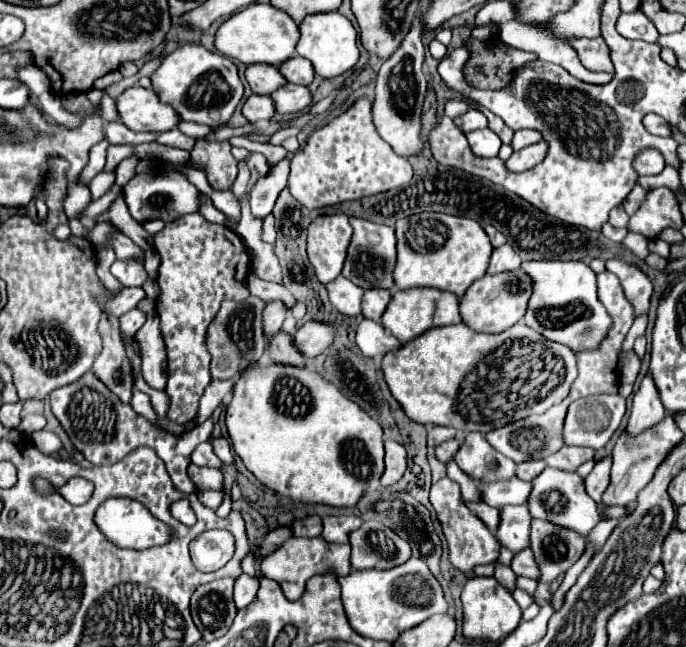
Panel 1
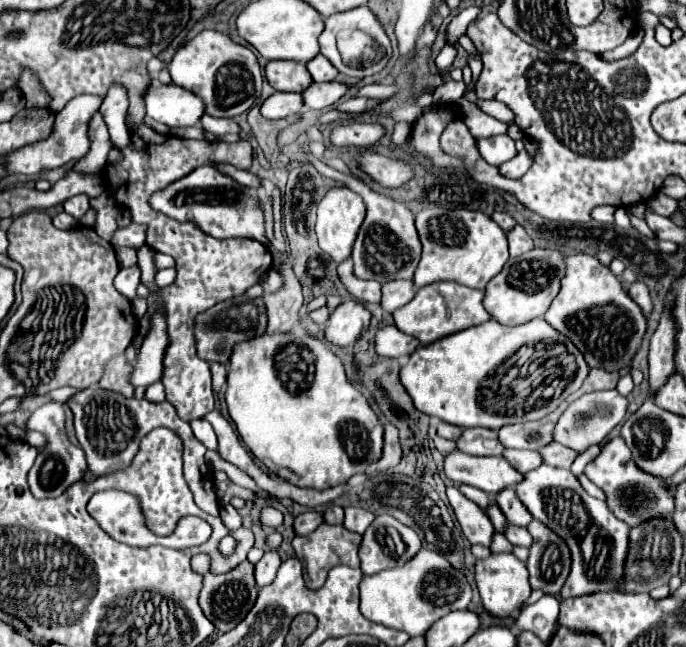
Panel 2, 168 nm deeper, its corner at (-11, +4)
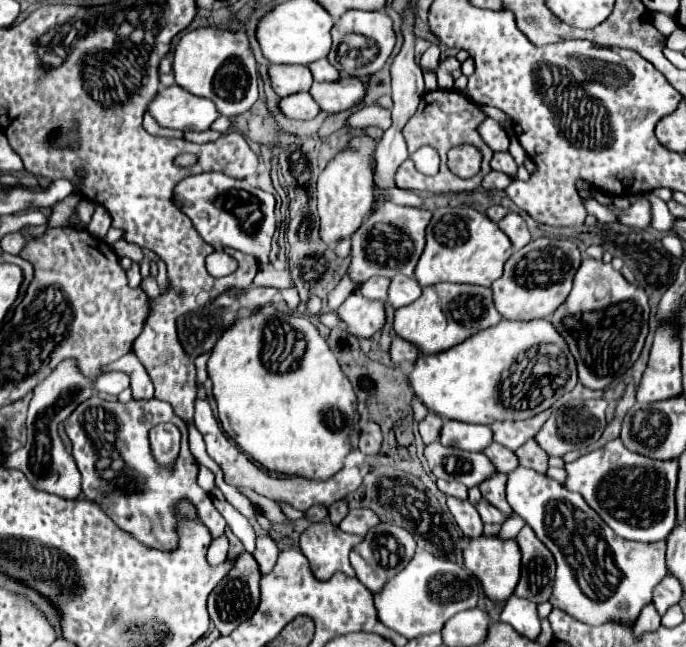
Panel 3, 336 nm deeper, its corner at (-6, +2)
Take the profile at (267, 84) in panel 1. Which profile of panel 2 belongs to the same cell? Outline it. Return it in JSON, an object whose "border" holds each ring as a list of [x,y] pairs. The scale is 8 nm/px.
{"border":[[[268,61],[266,67],[266,79],[276,91],[304,91],[308,83],[312,83],[312,77],[308,75],[308,69],[304,63],[296,61]]]}

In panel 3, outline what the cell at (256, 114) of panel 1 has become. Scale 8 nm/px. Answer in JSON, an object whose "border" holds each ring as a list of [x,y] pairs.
{"border":[[[295,93],[295,95],[283,97],[279,107],[289,119],[313,119],[321,111],[321,107],[311,97],[311,93]]]}

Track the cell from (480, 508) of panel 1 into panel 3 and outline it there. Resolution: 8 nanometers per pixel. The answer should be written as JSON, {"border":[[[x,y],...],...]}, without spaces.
{"border":[[[437,479],[437,487],[445,493],[445,495],[453,495],[457,499],[467,499],[467,487],[457,483],[457,481],[443,481],[443,479]]]}

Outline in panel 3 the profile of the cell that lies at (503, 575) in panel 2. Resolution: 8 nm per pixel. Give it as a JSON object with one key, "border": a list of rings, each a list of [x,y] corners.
{"border":[[[479,535],[469,539],[469,543],[463,549],[465,567],[481,581],[485,595],[493,601],[505,601],[513,595],[513,589],[519,581],[519,569],[521,569],[521,551],[515,539],[499,539],[497,535]]]}

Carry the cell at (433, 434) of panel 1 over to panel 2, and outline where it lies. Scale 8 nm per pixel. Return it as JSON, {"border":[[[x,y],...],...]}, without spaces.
{"border":[[[438,421],[436,423],[436,433],[444,439],[452,439],[452,441],[458,441],[460,435],[462,435],[462,429],[456,427],[456,425],[450,425],[450,423],[444,423],[444,421]]]}

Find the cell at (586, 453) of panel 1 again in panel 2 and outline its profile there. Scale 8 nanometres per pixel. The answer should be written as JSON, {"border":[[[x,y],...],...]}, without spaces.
{"border":[[[550,443],[548,447],[540,449],[540,455],[544,457],[546,465],[560,467],[560,469],[570,469],[574,459],[580,455],[578,451],[572,451],[570,447],[564,447],[560,443]]]}

